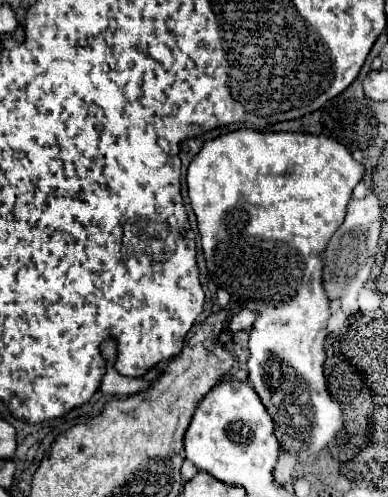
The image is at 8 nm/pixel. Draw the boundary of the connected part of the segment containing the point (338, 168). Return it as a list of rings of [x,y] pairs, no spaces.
[[[238,129],[238,131],[232,131],[232,133],[220,135],[216,139],[212,139],[212,141],[206,141],[204,147],[200,149],[200,153],[194,157],[194,161],[188,167],[188,195],[190,195],[190,203],[192,203],[192,209],[194,209],[196,219],[198,219],[198,229],[200,229],[200,235],[202,235],[202,251],[204,251],[204,257],[206,257],[208,275],[216,283],[216,287],[226,289],[232,295],[234,303],[240,303],[242,307],[252,309],[252,311],[258,313],[258,317],[256,317],[256,321],[254,321],[254,325],[250,329],[250,341],[248,341],[248,349],[250,349],[250,359],[248,359],[250,383],[260,393],[260,399],[262,399],[264,407],[268,409],[270,417],[274,419],[276,433],[280,437],[280,443],[282,443],[284,451],[296,451],[300,455],[302,463],[312,463],[314,457],[326,447],[326,443],[332,443],[336,433],[342,429],[342,409],[330,397],[330,393],[326,389],[326,377],[324,377],[324,361],[326,361],[324,341],[326,341],[326,335],[328,335],[326,323],[328,323],[332,313],[330,313],[330,297],[328,297],[328,293],[326,293],[326,289],[322,285],[322,269],[324,269],[324,259],[326,259],[324,257],[326,245],[328,245],[330,237],[336,233],[336,229],[342,225],[344,215],[346,215],[346,205],[348,205],[350,195],[352,195],[352,189],[356,187],[356,183],[360,183],[362,175],[364,175],[362,163],[354,161],[352,155],[348,153],[348,149],[342,143],[338,143],[336,139],[332,139],[332,137],[310,135],[310,133],[284,133],[284,131],[280,131],[280,133],[260,133],[260,131],[252,131],[252,129]]]

